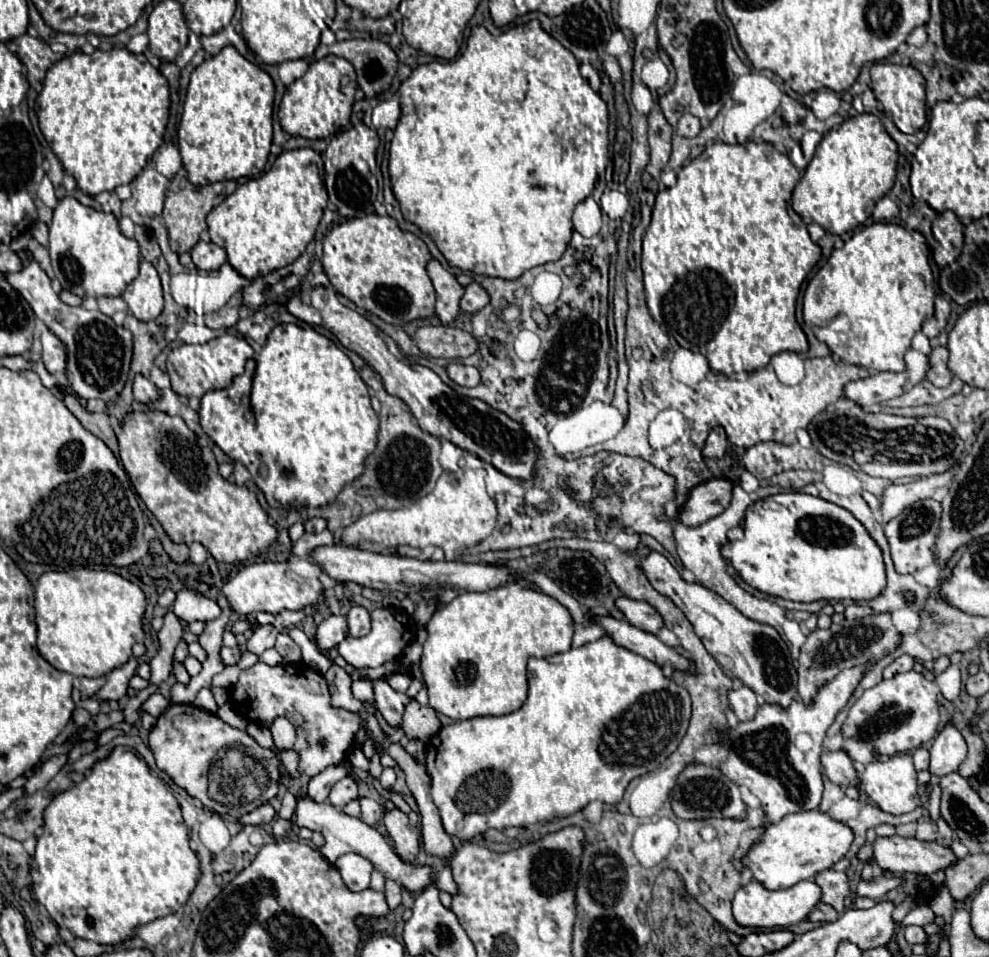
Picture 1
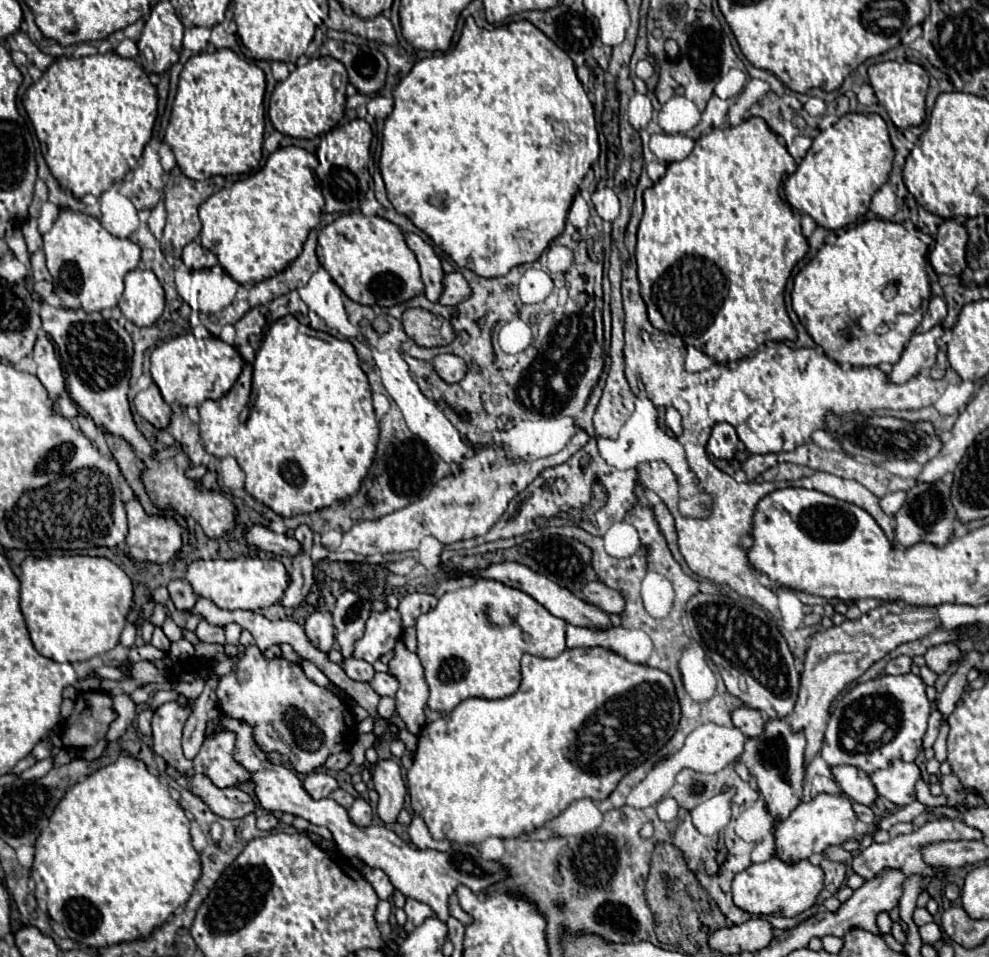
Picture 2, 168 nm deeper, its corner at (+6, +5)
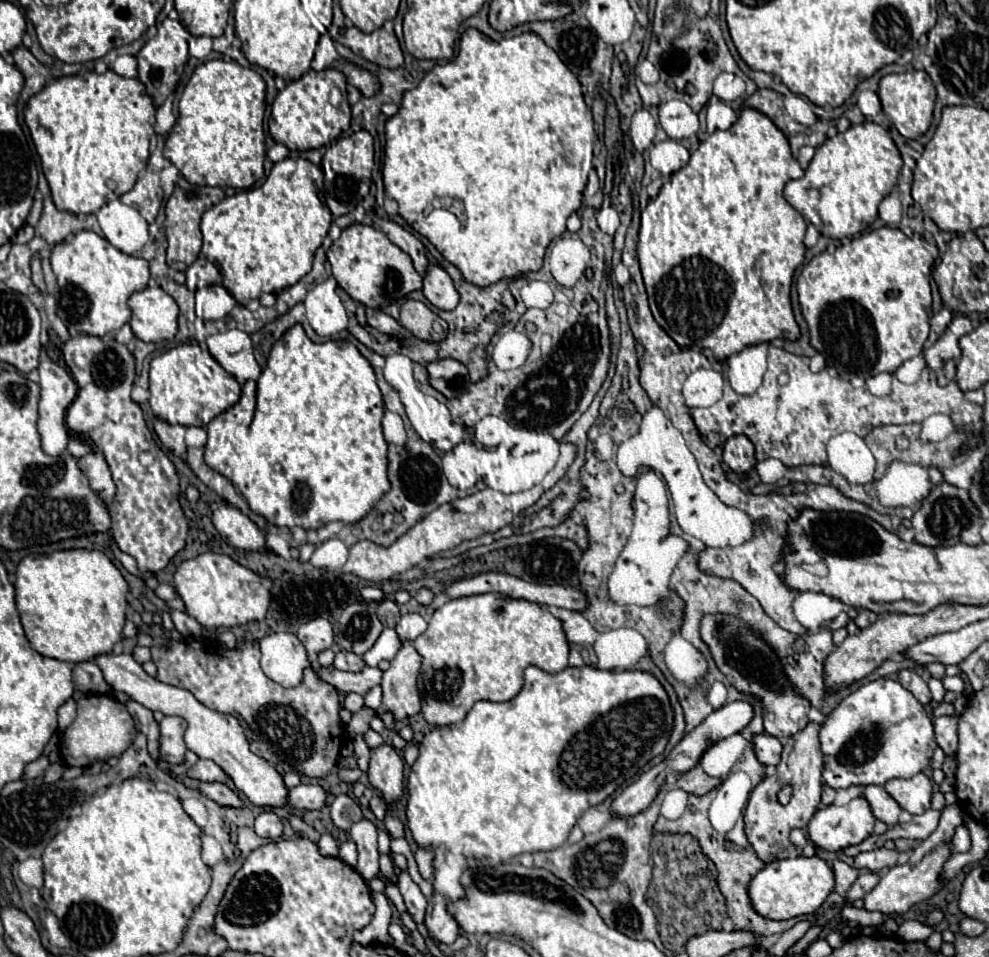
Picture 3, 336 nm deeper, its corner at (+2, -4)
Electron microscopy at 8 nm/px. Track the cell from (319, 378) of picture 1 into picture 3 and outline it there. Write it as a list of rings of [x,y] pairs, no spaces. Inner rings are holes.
[[[297,324],[273,344],[267,368],[261,372],[259,380],[247,381],[241,400],[209,422],[205,462],[209,468],[229,478],[245,496],[249,508],[269,524],[279,528],[303,526],[305,530],[317,530],[333,520],[355,524],[367,516],[389,490],[385,458],[371,458],[371,454],[385,454],[387,446],[377,446],[375,442],[357,446],[347,428],[381,426],[383,412],[385,406],[375,372],[355,344],[345,340],[315,344],[307,338],[303,326]]]

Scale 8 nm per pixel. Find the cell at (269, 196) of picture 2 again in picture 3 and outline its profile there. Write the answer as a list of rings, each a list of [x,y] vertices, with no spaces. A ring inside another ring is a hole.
[[[305,158],[277,162],[259,188],[223,198],[201,220],[203,256],[223,274],[223,286],[245,306],[267,292],[281,292],[299,282],[313,262],[315,250],[331,226],[331,212],[319,198],[316,185],[323,185],[320,166]]]

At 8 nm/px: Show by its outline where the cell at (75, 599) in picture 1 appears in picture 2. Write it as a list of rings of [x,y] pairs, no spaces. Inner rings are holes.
[[[27,557],[21,563],[21,613],[35,649],[57,663],[101,657],[121,637],[133,605],[133,583],[121,567],[103,557]]]

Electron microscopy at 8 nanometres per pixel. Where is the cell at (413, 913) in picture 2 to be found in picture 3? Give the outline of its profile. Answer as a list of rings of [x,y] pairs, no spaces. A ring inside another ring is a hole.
[[[395,856],[395,862],[399,864],[401,868],[401,874],[399,874],[399,890],[403,894],[403,900],[405,900],[405,906],[409,910],[409,914],[413,916],[413,920],[417,924],[423,924],[423,918],[425,918],[425,908],[427,908],[427,898],[421,894],[419,886],[411,880],[411,876],[407,874],[407,862],[403,856]]]

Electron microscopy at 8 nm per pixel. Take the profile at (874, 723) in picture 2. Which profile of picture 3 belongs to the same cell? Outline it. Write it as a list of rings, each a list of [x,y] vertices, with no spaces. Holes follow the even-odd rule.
[[[879,678],[859,686],[847,698],[843,698],[833,712],[827,716],[819,730],[821,752],[823,752],[823,780],[831,788],[849,788],[849,786],[883,786],[891,778],[911,778],[929,766],[933,750],[937,748],[933,722],[929,720],[925,708],[917,702],[917,698],[905,690],[897,680]]]

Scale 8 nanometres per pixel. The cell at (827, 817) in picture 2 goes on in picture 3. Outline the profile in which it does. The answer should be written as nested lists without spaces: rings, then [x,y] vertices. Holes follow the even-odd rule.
[[[855,798],[845,806],[827,806],[817,810],[807,830],[817,848],[837,852],[863,842],[871,836],[877,818],[865,798]]]

